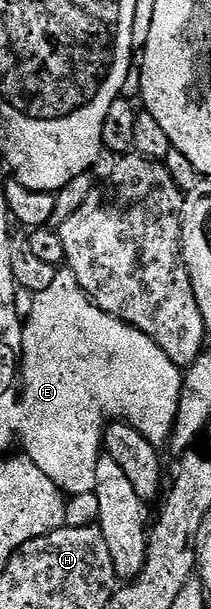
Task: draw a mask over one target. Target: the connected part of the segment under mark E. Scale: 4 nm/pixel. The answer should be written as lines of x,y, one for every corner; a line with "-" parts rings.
60,269
53,284
45,292
34,295
30,301
32,301
31,311
28,314
26,311
23,327
21,409
17,414
17,438
20,443
23,441
22,453
29,460
33,460
33,464
37,464
37,468
41,468
41,472
45,472
45,476
49,476
49,480
53,480
53,484
57,484
57,488
63,491
64,495
89,494
99,483
97,464
100,454
105,450
105,435
110,423
125,422
128,426
137,428
137,432
141,432
141,436
145,436
145,440
155,443
156,447
163,448
170,443
179,411
179,397
183,392
183,374
180,367
175,366
173,360
169,360
169,356
165,356
165,352
161,352
161,348
157,348
157,344
153,344
153,340
149,340
149,336
145,336
145,332
141,332
129,324
109,316
109,312
97,308
97,304
83,291
81,284
77,284
77,276
73,276
71,270

